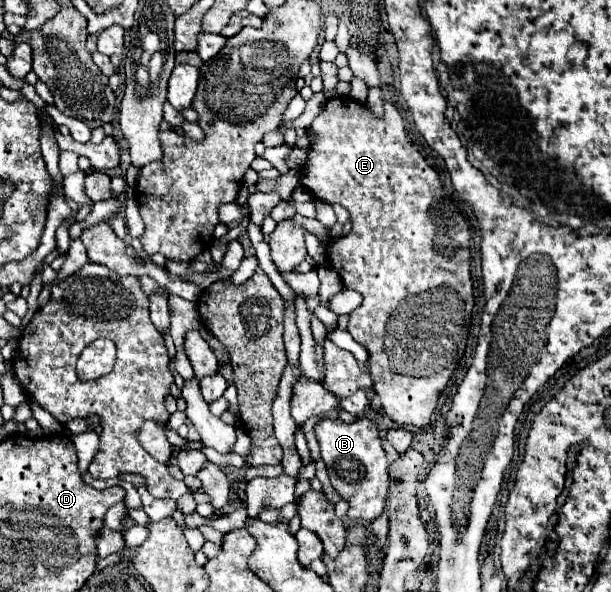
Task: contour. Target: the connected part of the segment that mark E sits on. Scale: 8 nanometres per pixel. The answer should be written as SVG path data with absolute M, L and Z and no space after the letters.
M338 96L338 98L330 98L326 102L324 112L314 118L312 126L308 128L308 138L312 142L312 154L308 156L306 168L302 170L300 176L300 184L304 188L308 188L318 200L328 202L328 204L340 204L350 212L350 222L352 222L352 230L342 236L336 238L330 248L328 248L328 256L330 256L330 264L332 268L342 276L344 286L350 290L356 290L362 294L364 302L360 308L356 308L354 312L350 312L350 324L348 324L348 332L352 334L352 338L356 342L360 342L368 352L370 352L370 374L374 380L374 390L382 402L382 408L386 412L388 418L392 418L394 422L402 424L402 426L410 426L410 428L424 428L430 424L432 412L438 404L438 398L442 394L442 390L446 388L458 360L464 354L466 348L466 338L468 338L468 326L470 326L470 316L472 316L472 308L474 308L474 294L472 294L472 276L470 276L470 230L468 224L464 222L462 216L458 216L458 208L448 202L448 196L438 180L438 174L434 172L434 168L428 166L426 159L420 156L420 152L412 144L402 124L402 116L400 112L386 102L386 112L384 118L376 118L364 104L354 102L352 98L346 96Z

